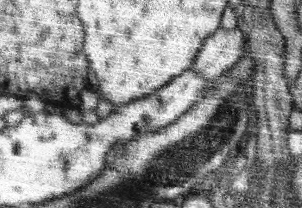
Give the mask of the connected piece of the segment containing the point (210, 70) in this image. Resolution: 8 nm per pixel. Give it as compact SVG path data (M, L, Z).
M239 27L218 29L206 39L190 68L201 72L208 81L217 79L246 54L246 38Z

